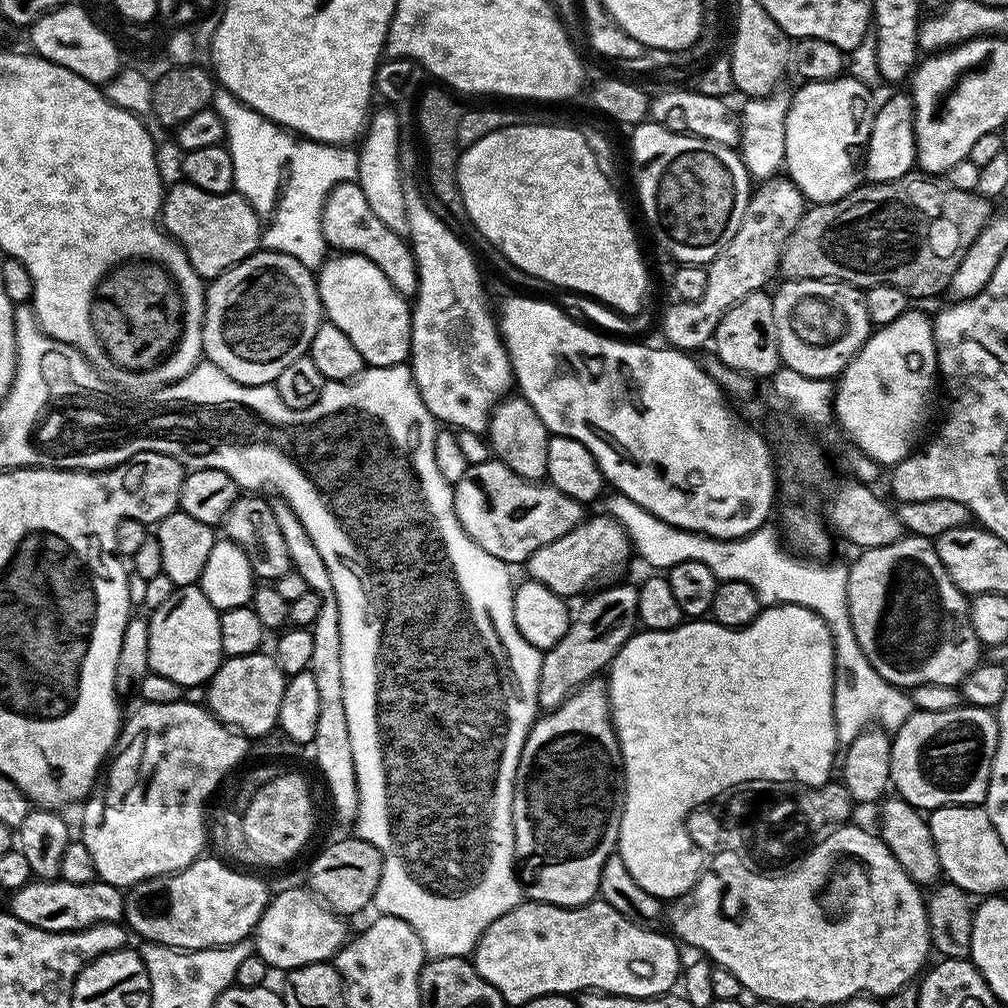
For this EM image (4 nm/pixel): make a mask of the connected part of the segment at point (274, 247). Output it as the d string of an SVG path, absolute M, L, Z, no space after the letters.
M219 86L213 89L211 107L224 122L226 147L234 162L235 191L247 198L264 223L261 245L269 252L298 258L302 266L319 269L326 259L326 241L320 221L324 203L334 186L356 180L357 149L305 140L273 120L267 120Z

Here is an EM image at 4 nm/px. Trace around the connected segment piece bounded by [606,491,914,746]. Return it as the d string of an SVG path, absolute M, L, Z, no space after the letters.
M613 491L611 495L606 508L607 515L619 522L622 530L628 535L631 551L635 555L637 552L652 570L667 570L678 562L687 560L703 562L710 566L710 570L714 570L717 581L737 580L749 584L758 594L761 605L802 606L806 610L814 610L814 614L818 614L827 622L836 651L832 705L836 738L841 745L847 746L854 742L858 734L875 724L888 734L895 734L912 717L914 709L911 695L895 684L886 683L878 674L878 670L870 666L870 658L862 654L858 638L854 638L854 626L850 622L846 594L848 570L843 563L828 564L832 562L805 558L791 551L784 552L785 545L777 529L775 532L771 526L760 527L756 532L736 540L718 540L704 536L702 532L688 532L686 529L668 525L662 518L650 514L650 510L638 506L638 502L626 498L618 491Z

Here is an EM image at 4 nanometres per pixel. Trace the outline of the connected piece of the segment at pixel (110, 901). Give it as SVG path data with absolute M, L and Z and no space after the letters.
M33 879L31 884L22 886L17 892L11 893L9 904L6 904L7 911L13 916L26 922L30 926L38 926L47 932L81 932L95 924L115 924L123 921L124 918L125 893L114 885L108 884L105 880L95 879L91 884L86 882L66 882L62 879L41 880Z

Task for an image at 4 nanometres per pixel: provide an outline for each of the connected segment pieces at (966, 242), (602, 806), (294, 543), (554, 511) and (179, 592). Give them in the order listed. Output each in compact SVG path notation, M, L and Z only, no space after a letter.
M909 174L891 180L885 184L874 184L871 182L861 183L850 194L846 194L846 198L842 198L833 204L812 204L805 211L803 218L798 222L798 226L794 226L794 234L790 234L790 238L786 242L786 246L780 255L779 275L785 281L789 280L840 280L844 284L852 284L855 288L877 288L885 284L891 288L897 288L906 293L910 298L916 296L936 296L940 291L949 287L954 270L958 270L958 262L962 262L962 258L966 254L966 250L970 250L970 246L974 242L974 238L978 238L978 234L993 219L992 213L993 201L989 197L980 195L977 191L967 192L966 190L956 189L949 182L942 183L939 179L929 178L924 174Z
M603 679L589 680L562 706L545 711L528 731L526 742L522 746L522 754L516 771L516 785L514 786L514 806L512 807L512 821L514 822L514 850L516 851L516 866L518 879L522 885L522 892L527 899L537 900L543 904L553 904L559 908L577 908L597 899L600 890L600 875L606 858L610 858L620 842L620 809L624 803L624 789L622 787L622 765L620 762L620 747L616 741L616 731L612 729L612 714L608 711L608 685Z
M276 498L271 501L274 518L278 518L278 527L282 530L282 539L286 541L286 550L294 571L306 578L308 590L321 598L321 609L310 631L314 638L314 650L310 653L308 671L314 674L318 685L318 730L310 745L316 751L316 764L324 775L324 784L328 787L328 796L332 799L332 808L342 823L351 825L360 812L358 778L354 766L354 746L350 746L350 725L346 722L346 702L342 702L342 630L340 629L340 607L334 594L334 582L330 582L330 570L318 554L318 546L310 542L306 526L298 522L298 514L289 504Z
M490 458L481 464L470 464L466 474L452 489L454 514L466 534L486 554L494 554L503 564L523 565L542 546L558 542L574 526L586 519L585 505L570 498L549 482L527 480L502 461Z
M199 583L176 588L161 608L151 613L149 624L149 666L151 671L178 682L185 690L207 685L225 659L222 650L220 612L202 594Z

